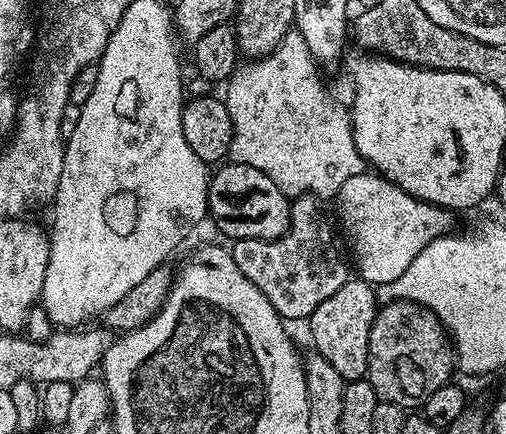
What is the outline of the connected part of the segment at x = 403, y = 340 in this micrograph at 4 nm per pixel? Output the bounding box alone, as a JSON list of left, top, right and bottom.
[366,299,457,409]

